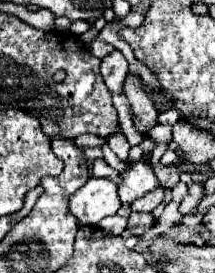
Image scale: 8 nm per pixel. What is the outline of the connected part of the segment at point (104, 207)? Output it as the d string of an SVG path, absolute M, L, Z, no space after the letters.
M89 177L89 181L71 195L69 211L81 225L97 227L107 215L115 215L121 207L117 185L105 177Z

